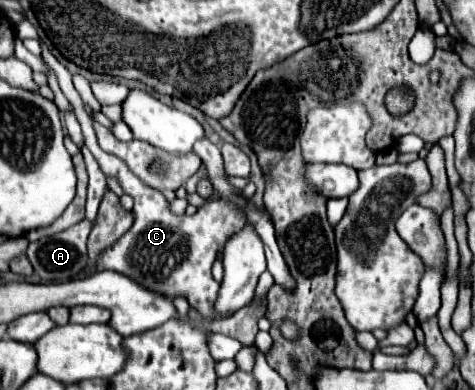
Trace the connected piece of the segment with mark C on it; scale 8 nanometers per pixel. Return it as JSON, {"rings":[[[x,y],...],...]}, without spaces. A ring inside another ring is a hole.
{"rings":[[[23,20],[17,26],[17,36],[19,38],[35,38],[35,40],[39,40],[43,60],[57,74],[57,82],[59,82],[61,92],[67,96],[67,100],[75,108],[75,116],[77,116],[77,120],[79,120],[79,124],[83,128],[83,136],[85,136],[87,148],[97,158],[103,174],[107,178],[115,178],[121,184],[123,192],[133,198],[133,210],[131,210],[133,212],[133,226],[113,246],[109,246],[105,250],[105,254],[99,254],[95,268],[89,268],[87,272],[79,274],[77,278],[87,278],[87,276],[91,276],[95,272],[113,270],[113,272],[125,274],[127,278],[135,280],[139,286],[143,286],[143,288],[147,288],[147,290],[151,290],[155,294],[163,294],[165,298],[173,300],[177,296],[185,296],[187,302],[203,318],[213,318],[215,316],[213,308],[215,308],[219,284],[211,276],[211,266],[213,266],[213,262],[217,258],[217,252],[225,246],[225,242],[233,236],[233,232],[237,232],[243,226],[245,210],[241,210],[233,202],[223,202],[221,198],[217,198],[217,200],[205,202],[193,216],[173,214],[169,210],[169,202],[165,200],[165,196],[159,190],[153,190],[153,188],[145,186],[139,178],[133,178],[133,174],[129,174],[129,168],[125,166],[125,162],[121,162],[117,156],[107,154],[107,152],[103,152],[99,148],[91,116],[87,114],[81,96],[73,88],[69,70],[53,56],[53,52],[39,38],[39,34],[31,26],[31,22]],[[171,262],[179,262],[179,264],[171,270]]]}

